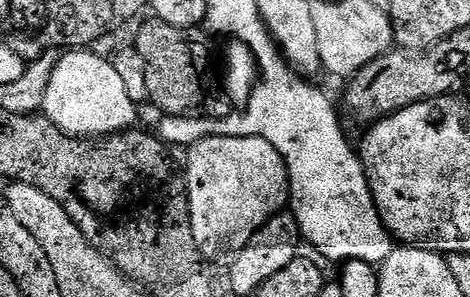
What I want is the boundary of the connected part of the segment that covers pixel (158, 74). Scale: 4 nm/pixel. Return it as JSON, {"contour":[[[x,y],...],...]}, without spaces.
{"contour":[[[155,18],[149,20],[149,24],[141,26],[134,40],[142,62],[146,62],[148,100],[154,107],[161,108],[165,116],[191,113],[191,108],[200,100],[200,79],[208,64],[209,33],[203,27],[179,28]]]}

